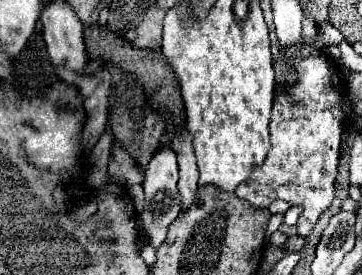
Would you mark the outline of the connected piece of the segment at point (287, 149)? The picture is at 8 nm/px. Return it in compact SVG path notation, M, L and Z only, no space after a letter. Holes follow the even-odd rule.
M284 51L274 63L276 69L276 97L270 119L270 151L266 161L254 171L254 177L240 183L236 195L246 199L256 209L268 209L272 201L284 199L290 205L302 205L304 211L298 219L298 235L306 237L316 225L320 213L334 199L334 181L338 175L340 141L346 123L342 99L346 85L338 77L336 67L322 53L312 53L302 59L298 51L286 57ZM296 69L296 79L288 81L288 73Z

